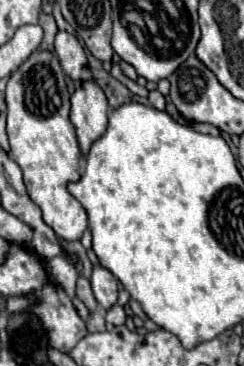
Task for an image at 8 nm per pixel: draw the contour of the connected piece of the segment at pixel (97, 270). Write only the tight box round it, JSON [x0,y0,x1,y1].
[90,266,118,310]

